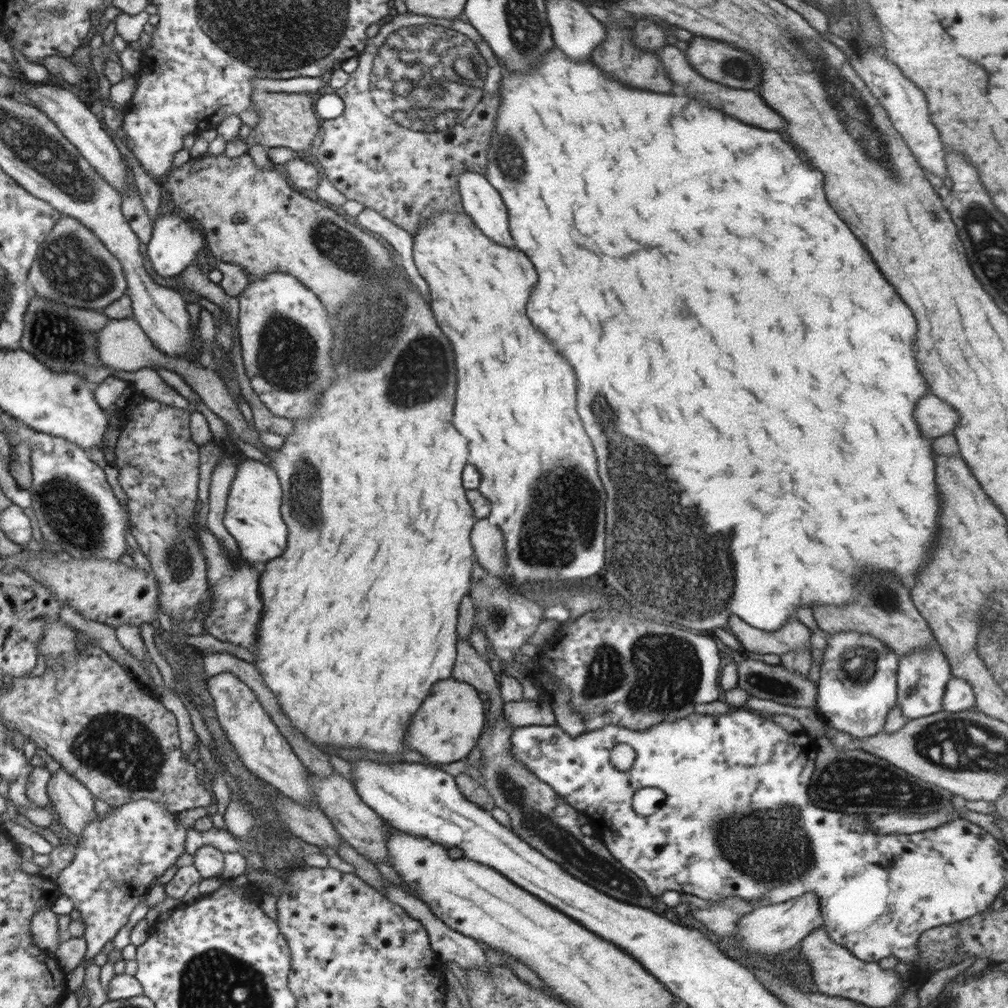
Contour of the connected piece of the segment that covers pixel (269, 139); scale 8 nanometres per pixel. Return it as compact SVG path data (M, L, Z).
M254 91L251 99L255 101L257 116L259 117L254 130L263 134L263 136L258 136L254 142L258 142L258 144L264 145L266 148L284 146L284 148L300 152L300 159L313 160L316 150L311 149L311 144L321 128L314 111L316 95L303 92Z

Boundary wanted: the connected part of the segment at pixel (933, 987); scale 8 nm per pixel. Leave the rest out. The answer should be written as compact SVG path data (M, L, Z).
M967 958L962 960L955 966L948 968L942 968L933 972L928 980L924 980L919 986L918 1001L920 1006L927 1006L930 1002L934 1001L941 992L945 989L945 986L956 978L959 974L967 970L974 962L975 958Z

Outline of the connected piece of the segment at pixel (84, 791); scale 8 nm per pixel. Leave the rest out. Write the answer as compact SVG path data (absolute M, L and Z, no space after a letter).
M62 768L51 775L47 794L60 822L78 839L89 822L99 818L94 811L94 794Z

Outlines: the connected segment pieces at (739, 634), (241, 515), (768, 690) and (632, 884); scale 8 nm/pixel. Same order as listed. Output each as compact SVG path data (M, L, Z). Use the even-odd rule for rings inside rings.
M739 616L728 619L727 629L741 642L745 650L758 654L786 654L791 650L800 650L802 646L811 649L812 631L798 618L788 619L779 629L763 631L750 626Z
M242 458L232 481L227 508L223 516L226 530L235 538L241 558L248 563L264 562L278 558L287 544L287 526L281 517L283 492L272 466L264 461Z
M746 659L737 664L738 682L737 685L743 691L751 693L751 696L762 698L762 700L774 700L778 704L786 704L786 706L800 706L815 710L821 719L822 712L818 710L817 684L805 675L786 669L783 665L767 665L765 662L755 659Z
M504 713L498 717L496 725L492 725L492 728L487 726L477 743L482 760L475 766L485 780L486 792L492 796L496 806L510 816L512 831L578 880L592 885L613 899L663 913L665 907L659 898L648 892L641 878L616 861L599 839L580 831L582 825L578 823L578 810L512 757L510 750L514 730L516 728L505 720Z

